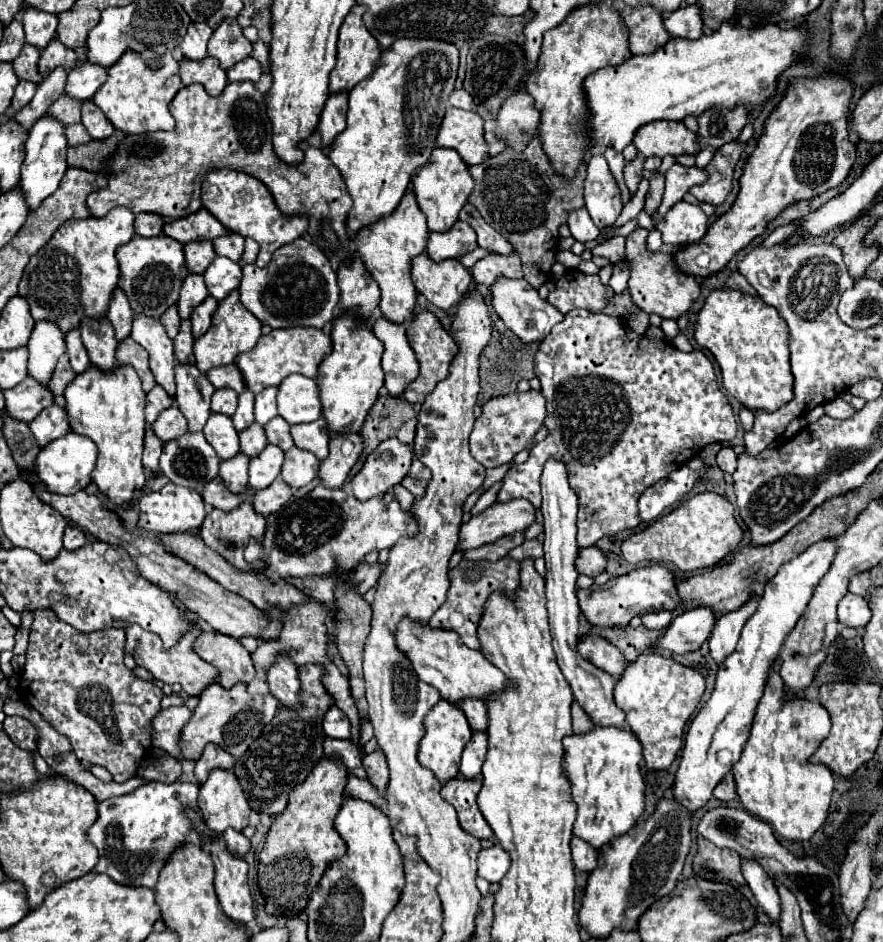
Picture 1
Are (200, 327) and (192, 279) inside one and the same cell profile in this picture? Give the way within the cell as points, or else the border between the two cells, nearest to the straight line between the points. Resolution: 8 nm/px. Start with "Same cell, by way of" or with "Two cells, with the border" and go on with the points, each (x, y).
Two cells, with the border (190, 319), (193, 310), (197, 306), (199, 306), (199, 304), (202, 304), (203, 300), (205, 300), (205, 298), (208, 298), (210, 295)

